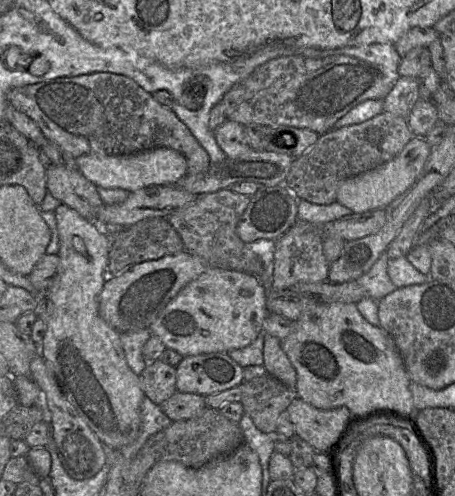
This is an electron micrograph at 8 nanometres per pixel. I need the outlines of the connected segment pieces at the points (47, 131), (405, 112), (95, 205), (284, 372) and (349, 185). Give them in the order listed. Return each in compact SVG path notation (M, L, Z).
M94 72L90 74L83 74L72 77L59 77L51 80L42 81L36 84L29 84L26 86L12 88L7 93L7 100L8 103L11 104L15 109L25 113L31 119L34 120L48 141L59 145L65 152L69 153L73 158L77 158L85 154L101 154L109 156L129 155L151 150L158 147L164 147L176 150L184 155L187 161L186 175L195 175L202 173L210 166L209 155L207 154L205 149L199 144L197 139L192 135L187 126L176 116L172 109L160 104L157 100L152 97L150 93L145 91L134 80L125 75L110 72Z
M400 76L393 89L383 99L383 112L407 118L418 99L417 78Z
M46 163L46 186L59 203L77 211L83 218L96 221L98 210L104 205L97 186L77 169Z
M263 333L263 335L263 366L266 372L286 386L295 388L297 383L296 371L282 349L282 340L268 333Z
M413 137L392 160L345 180L338 188L337 201L354 213L385 209L398 196L412 188L424 169L431 148L424 137Z

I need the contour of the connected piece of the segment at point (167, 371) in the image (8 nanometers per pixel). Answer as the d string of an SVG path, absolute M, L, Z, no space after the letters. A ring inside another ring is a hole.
M160 359L148 363L139 377L145 396L158 406L177 391L176 367Z

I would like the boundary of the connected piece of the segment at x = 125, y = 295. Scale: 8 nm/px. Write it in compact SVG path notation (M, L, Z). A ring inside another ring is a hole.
M188 251L135 264L116 276L107 277L99 296L99 314L119 333L149 329L165 306L210 266Z

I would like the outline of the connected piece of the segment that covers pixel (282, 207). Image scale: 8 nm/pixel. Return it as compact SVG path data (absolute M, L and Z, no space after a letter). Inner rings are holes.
M285 183L276 186L259 185L237 224L237 235L247 244L258 240L277 240L298 222L300 200Z

